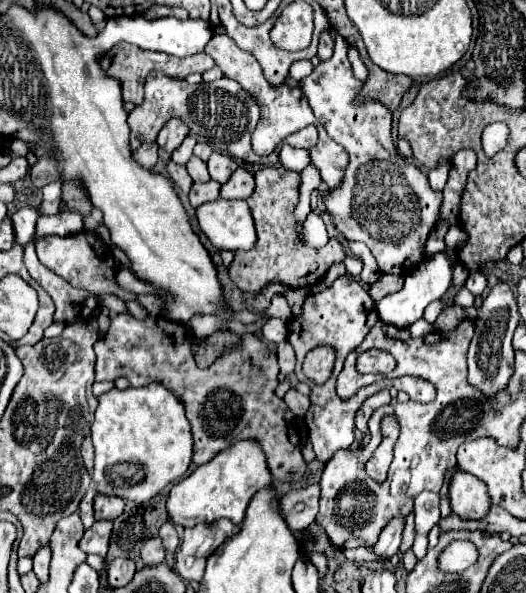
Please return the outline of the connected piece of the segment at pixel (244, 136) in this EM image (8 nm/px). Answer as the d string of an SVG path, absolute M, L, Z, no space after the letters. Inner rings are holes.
M155 72L151 84L145 84L145 100L129 114L129 126L131 126L131 148L137 150L143 142L155 142L159 130L167 124L171 118L181 118L189 128L191 134L197 138L205 138L211 148L219 154L227 154L235 160L251 162L251 164L265 164L265 166L277 166L279 158L275 154L261 158L251 150L251 134L259 122L259 104L255 98L241 90L241 86L223 76L215 82L201 82L201 84L187 84L185 80L169 78L161 72Z

